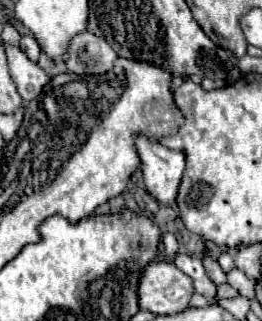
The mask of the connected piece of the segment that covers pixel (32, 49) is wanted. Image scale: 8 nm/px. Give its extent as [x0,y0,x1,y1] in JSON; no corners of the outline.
[20,35,40,63]

